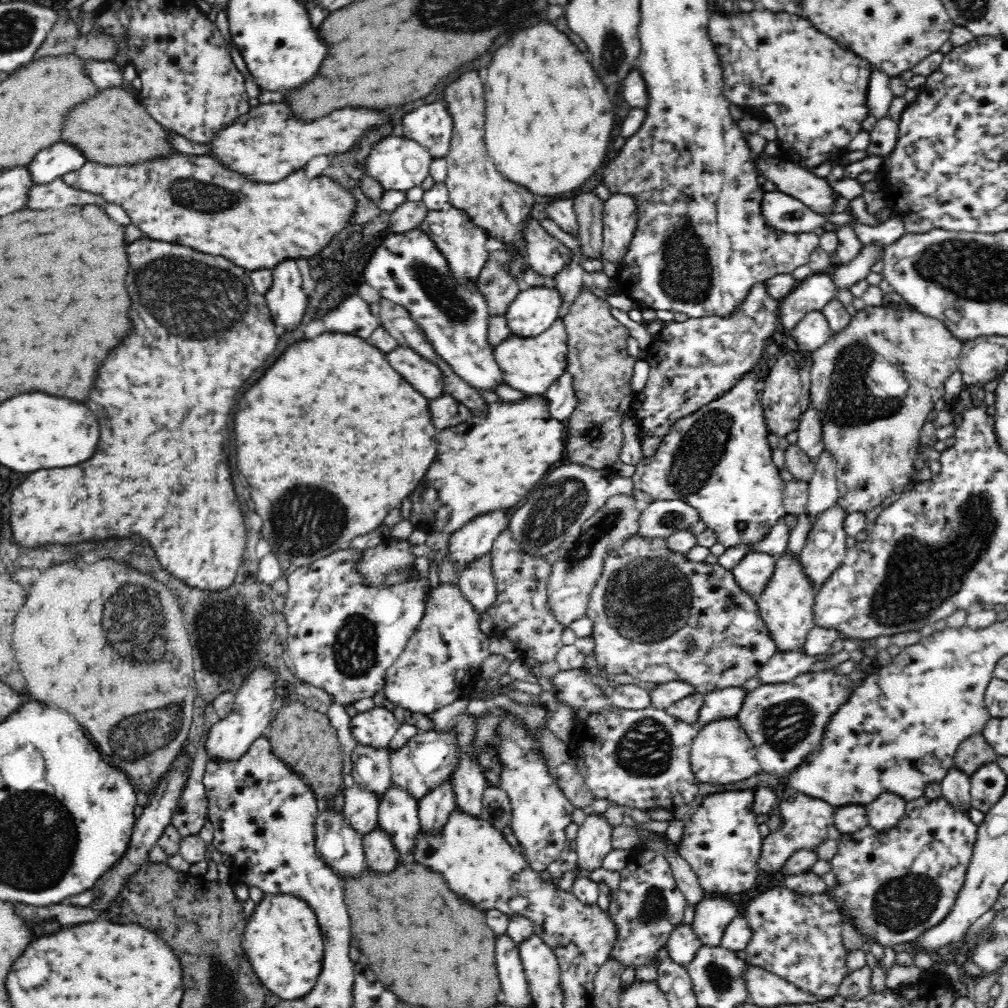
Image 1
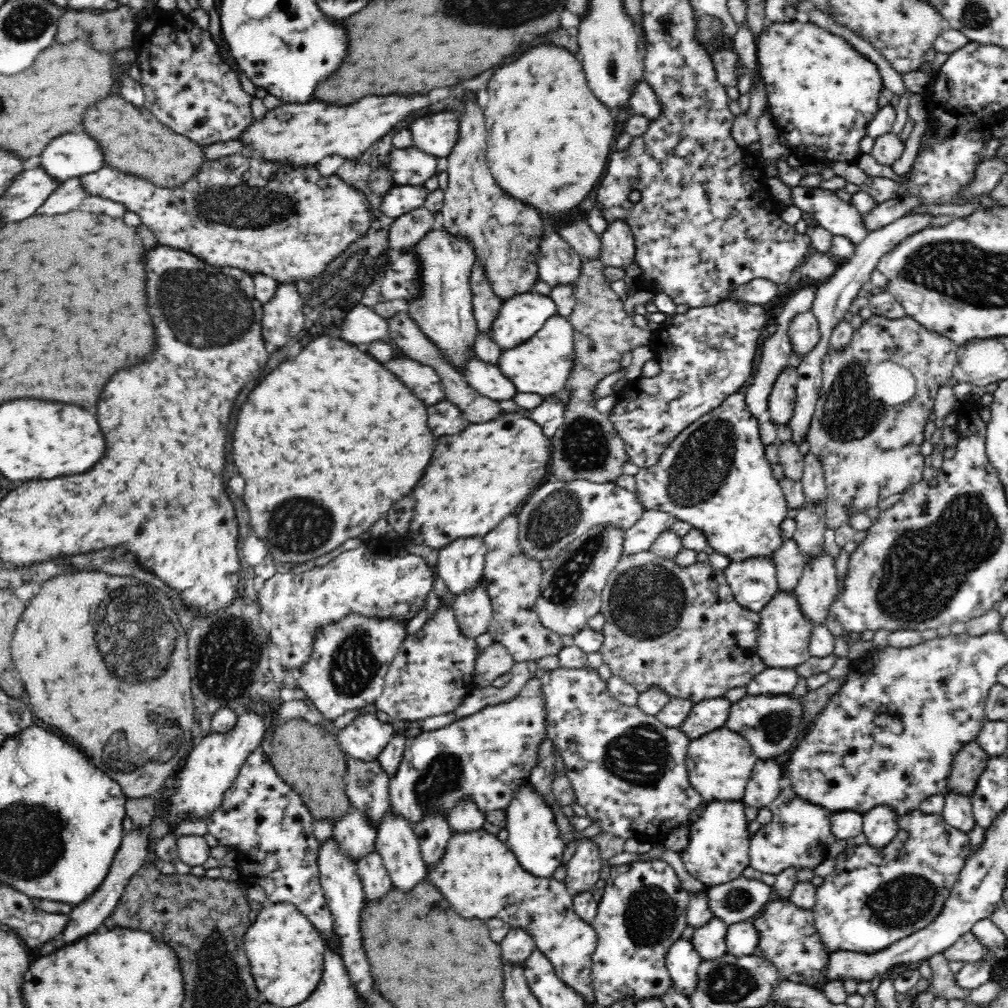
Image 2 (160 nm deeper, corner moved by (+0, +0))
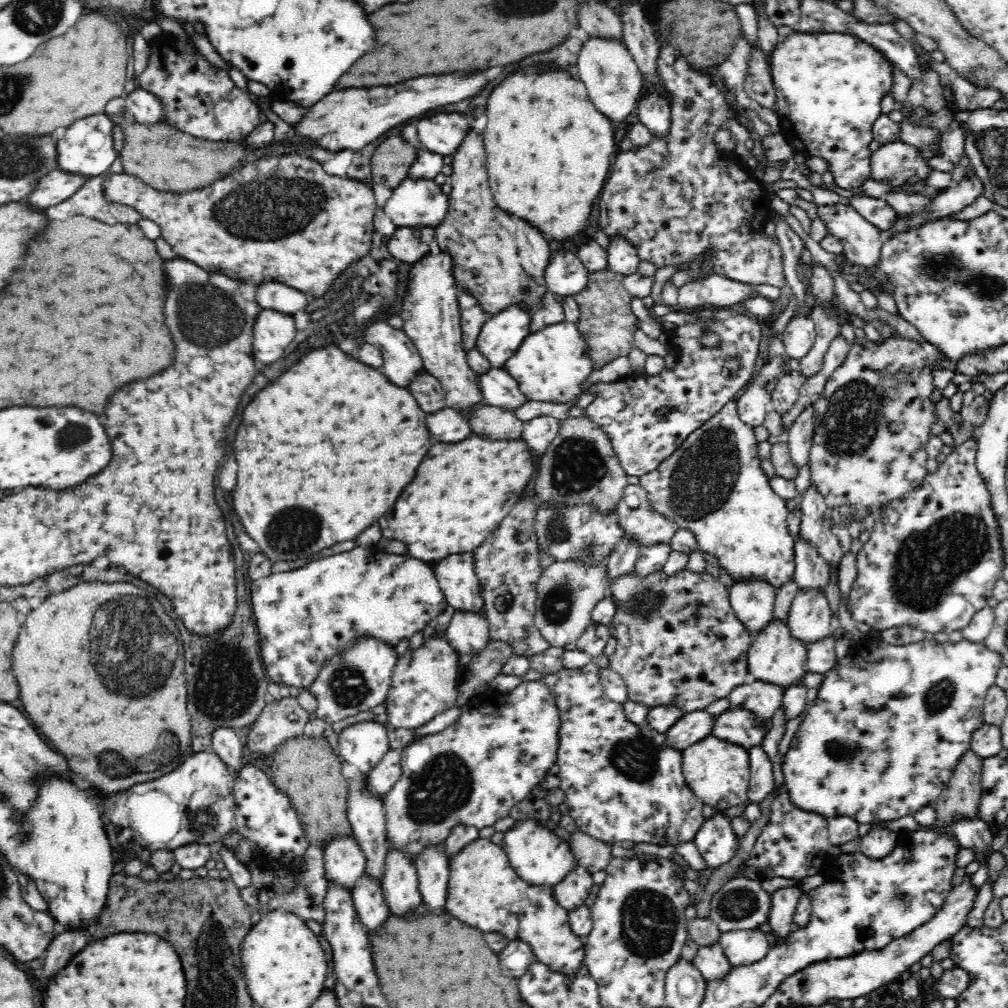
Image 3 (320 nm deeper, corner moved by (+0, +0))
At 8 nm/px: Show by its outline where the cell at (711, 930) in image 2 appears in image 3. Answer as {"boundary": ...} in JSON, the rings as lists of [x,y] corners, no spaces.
{"boundary":[[[719,944],[700,947],[692,963],[700,971],[706,984],[724,978],[732,970]]]}

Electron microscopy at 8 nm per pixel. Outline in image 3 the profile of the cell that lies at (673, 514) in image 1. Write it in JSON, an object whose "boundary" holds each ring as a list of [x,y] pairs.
{"boundary":[[[623,537],[616,543],[615,548],[616,550],[612,551],[606,559],[608,586],[618,577],[634,571],[634,564],[638,558],[640,545],[636,541],[632,541],[632,539]]]}

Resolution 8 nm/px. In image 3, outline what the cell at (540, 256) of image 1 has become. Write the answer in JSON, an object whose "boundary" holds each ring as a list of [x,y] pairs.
{"boundary":[[[561,251],[551,256],[545,279],[547,288],[554,294],[574,296],[586,286],[589,272],[576,255]]]}

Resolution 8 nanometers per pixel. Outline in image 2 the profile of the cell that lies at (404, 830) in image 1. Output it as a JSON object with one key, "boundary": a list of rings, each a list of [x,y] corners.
{"boundary":[[[388,812],[377,828],[375,851],[380,855],[382,863],[390,875],[392,888],[396,891],[409,893],[418,883],[424,882],[427,876],[426,864],[422,860],[422,853],[418,844],[418,837],[408,821]]]}

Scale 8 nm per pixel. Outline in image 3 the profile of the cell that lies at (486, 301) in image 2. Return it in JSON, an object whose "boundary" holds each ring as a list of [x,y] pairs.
{"boundary":[[[466,291],[458,294],[458,306],[460,310],[460,331],[462,331],[462,349],[468,352],[474,349],[474,342],[480,334],[482,324],[486,323],[492,316],[482,311],[478,305],[478,299],[468,295]]]}

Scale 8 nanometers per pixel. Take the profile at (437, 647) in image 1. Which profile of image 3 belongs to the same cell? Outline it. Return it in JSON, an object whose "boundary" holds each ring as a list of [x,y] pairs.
{"boundary":[[[444,636],[432,637],[417,650],[408,649],[397,660],[392,686],[385,702],[390,725],[395,729],[412,731],[428,724],[444,710],[455,707],[459,678],[463,673],[463,668],[458,666],[458,660],[459,654]]]}

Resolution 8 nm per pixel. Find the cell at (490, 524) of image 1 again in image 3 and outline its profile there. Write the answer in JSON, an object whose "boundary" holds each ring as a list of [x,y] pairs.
{"boundary":[[[471,552],[448,555],[433,569],[448,605],[455,611],[484,615],[485,604],[480,594],[482,584],[476,577]]]}

